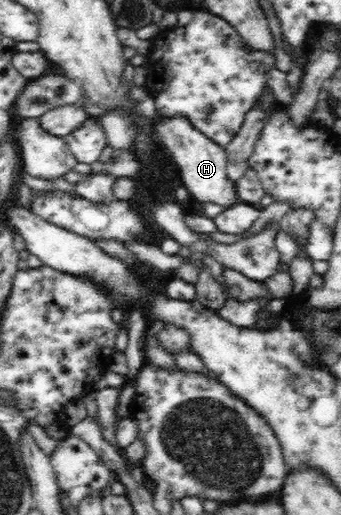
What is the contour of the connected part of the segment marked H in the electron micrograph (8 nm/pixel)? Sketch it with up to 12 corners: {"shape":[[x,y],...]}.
{"shape":[[183,115],[157,116],[157,141],[192,200],[239,203],[222,147]]}

